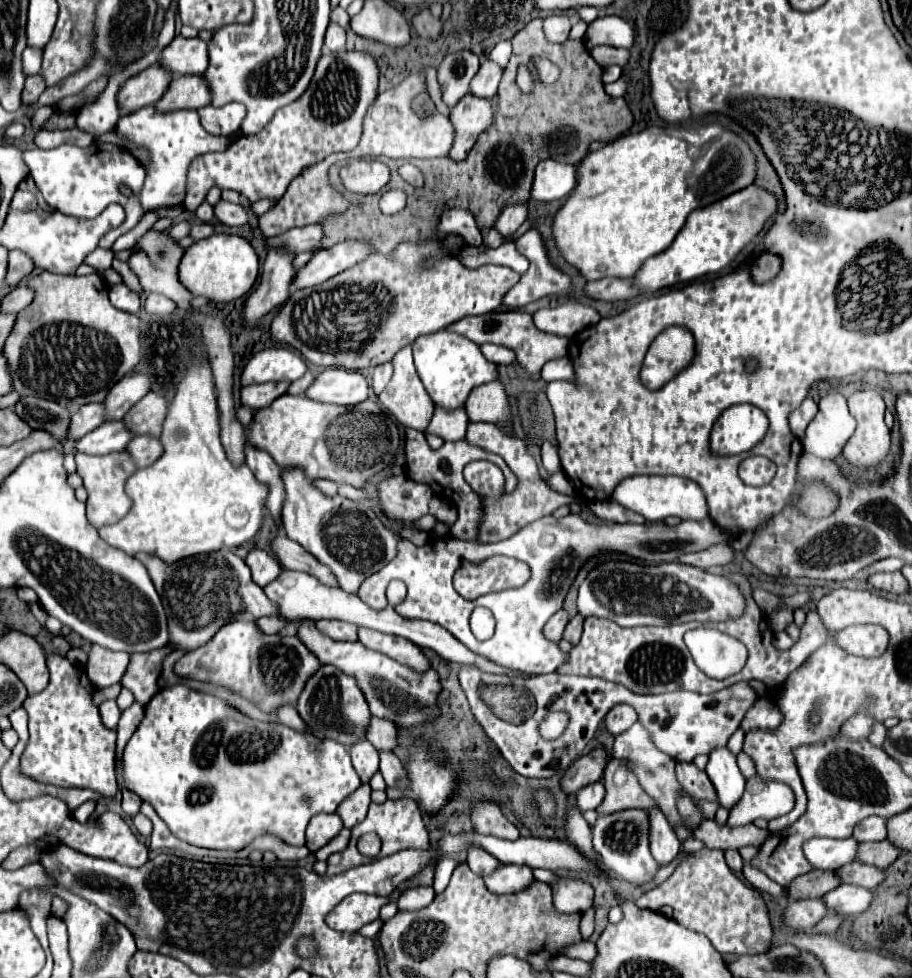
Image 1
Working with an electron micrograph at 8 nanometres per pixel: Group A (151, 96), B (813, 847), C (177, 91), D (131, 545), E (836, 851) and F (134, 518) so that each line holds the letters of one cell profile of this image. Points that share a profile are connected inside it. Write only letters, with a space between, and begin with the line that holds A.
A
B E
C
D F

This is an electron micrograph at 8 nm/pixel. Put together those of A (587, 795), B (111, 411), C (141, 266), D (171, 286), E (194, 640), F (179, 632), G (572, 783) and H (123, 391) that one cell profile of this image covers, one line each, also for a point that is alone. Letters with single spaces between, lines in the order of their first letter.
A
B H
C D
E F
G

